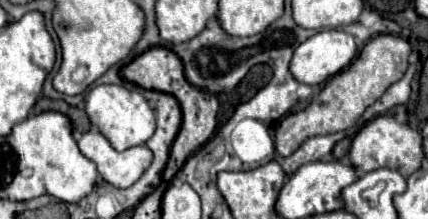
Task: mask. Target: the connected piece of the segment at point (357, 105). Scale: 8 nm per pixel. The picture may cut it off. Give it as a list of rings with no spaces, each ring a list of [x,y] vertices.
[[[377,35],[373,37],[361,51],[355,63],[351,63],[345,71],[337,73],[327,81],[323,91],[317,99],[311,101],[311,105],[303,111],[291,113],[285,119],[279,121],[275,131],[275,151],[281,157],[289,157],[301,143],[315,135],[327,135],[337,133],[353,127],[357,119],[363,115],[363,111],[373,105],[389,85],[399,81],[407,71],[407,57],[411,53],[411,45],[401,39],[399,35]]]

